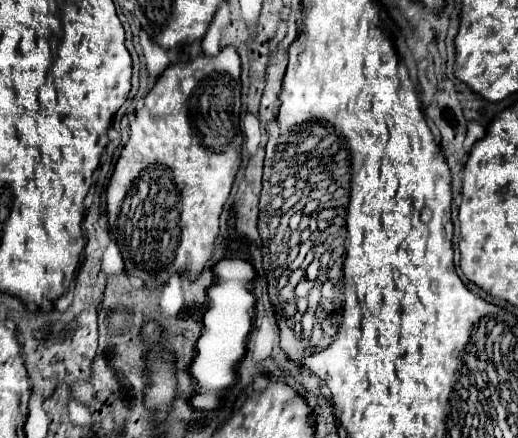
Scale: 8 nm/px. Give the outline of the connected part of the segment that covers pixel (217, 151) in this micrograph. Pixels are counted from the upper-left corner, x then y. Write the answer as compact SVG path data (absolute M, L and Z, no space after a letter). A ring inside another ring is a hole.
M231 46L223 48L215 58L199 54L187 64L169 66L145 96L143 110L137 112L131 124L129 142L107 186L107 220L125 260L125 270L145 268L149 276L157 276L157 284L153 284L157 288L165 286L173 274L187 272L191 280L195 280L213 256L219 234L219 214L241 164L239 74L241 60Z

